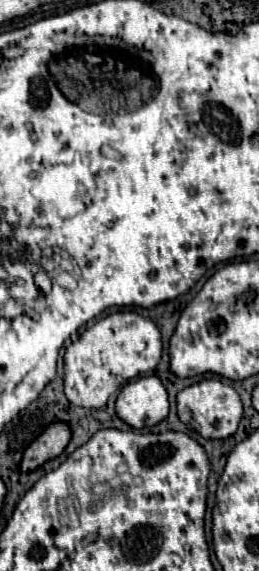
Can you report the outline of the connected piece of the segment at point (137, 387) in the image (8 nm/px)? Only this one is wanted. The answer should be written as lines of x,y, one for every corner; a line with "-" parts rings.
153,375
129,381
117,397
115,411
133,429
159,425
169,415
169,399
161,379

